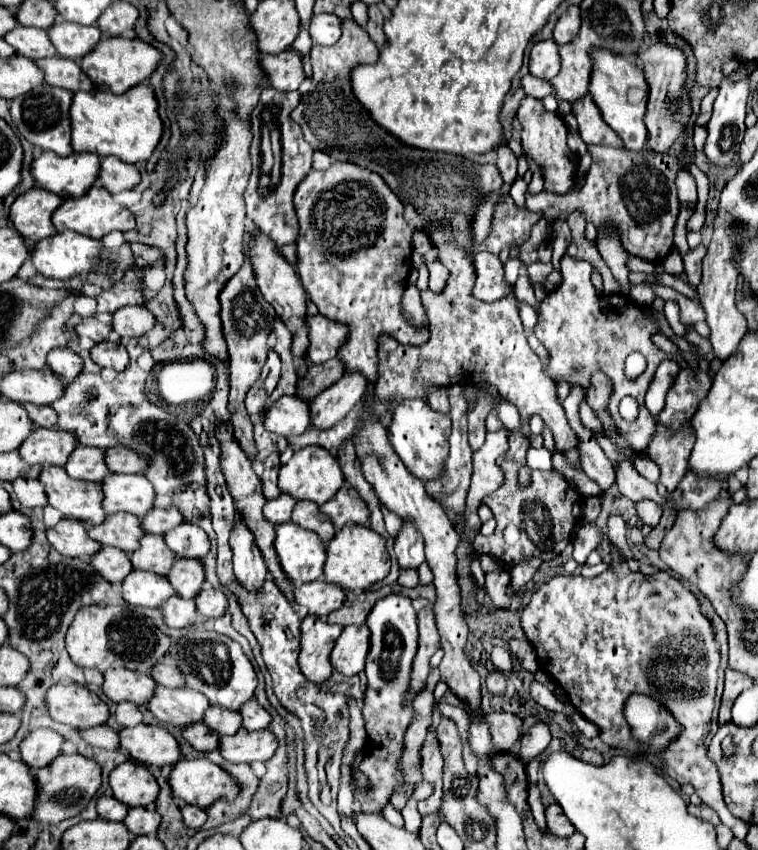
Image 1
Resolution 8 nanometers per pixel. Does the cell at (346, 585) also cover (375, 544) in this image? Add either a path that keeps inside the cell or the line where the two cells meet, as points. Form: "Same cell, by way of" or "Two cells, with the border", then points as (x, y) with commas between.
Same cell, by way of (343, 579), (339, 568)

